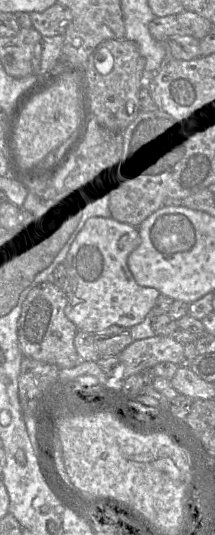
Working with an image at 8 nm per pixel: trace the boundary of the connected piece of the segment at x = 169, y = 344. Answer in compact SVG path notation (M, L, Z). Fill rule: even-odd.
M155 335L150 338L134 340L119 355L122 363L122 379L153 368L160 362L181 365L184 345L172 336Z

